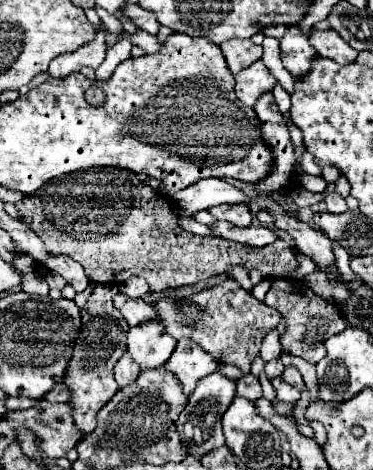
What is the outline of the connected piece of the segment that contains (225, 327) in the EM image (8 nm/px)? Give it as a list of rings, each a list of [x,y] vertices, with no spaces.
[[[227,279],[225,285],[217,285],[213,289],[201,291],[199,295],[189,297],[187,303],[191,303],[195,307],[203,307],[203,311],[201,311],[201,321],[197,325],[183,327],[179,321],[179,315],[181,315],[179,303],[169,301],[167,297],[157,301],[155,311],[165,321],[169,335],[175,339],[191,339],[191,341],[199,343],[215,361],[235,365],[243,373],[249,373],[251,361],[259,355],[259,347],[261,347],[263,337],[271,329],[277,329],[277,325],[281,321],[281,313],[277,309],[257,301],[235,279]]]

